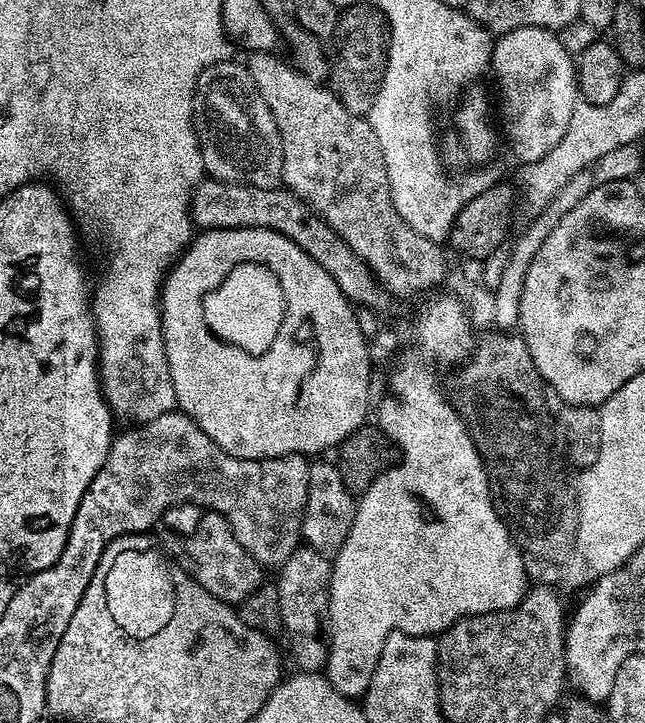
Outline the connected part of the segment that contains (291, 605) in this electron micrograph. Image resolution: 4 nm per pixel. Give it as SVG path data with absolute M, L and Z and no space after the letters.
M301 546L281 564L274 583L278 590L282 632L292 643L296 668L302 672L320 672L328 663L330 629L328 627L328 591L332 585L332 560L325 553Z

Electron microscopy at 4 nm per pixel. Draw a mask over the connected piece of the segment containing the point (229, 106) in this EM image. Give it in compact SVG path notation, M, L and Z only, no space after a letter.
M229 58L221 60L209 68L201 68L200 77L196 83L196 93L192 99L192 125L196 127L196 137L200 143L200 153L204 159L204 171L211 179L224 180L227 184L246 184L250 188L279 188L282 184L282 142L280 141L280 131L274 122L274 114L270 114L270 106L257 92L254 86L254 78L248 72L243 63L235 64L235 59Z

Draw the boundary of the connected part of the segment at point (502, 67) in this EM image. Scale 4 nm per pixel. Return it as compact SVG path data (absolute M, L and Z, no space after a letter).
M534 27L512 29L509 32L505 32L493 43L490 72L491 75L496 75L496 84L500 87L500 116L504 119L504 136L508 139L508 144L512 147L513 154L517 156L517 161L520 164L538 162L546 154L550 154L550 150L554 150L554 146L558 146L558 142L562 142L562 134L566 134L566 126L570 126L570 117L574 115L574 106L578 103L576 66L573 53L568 52L566 46L562 46L559 35L553 29Z

